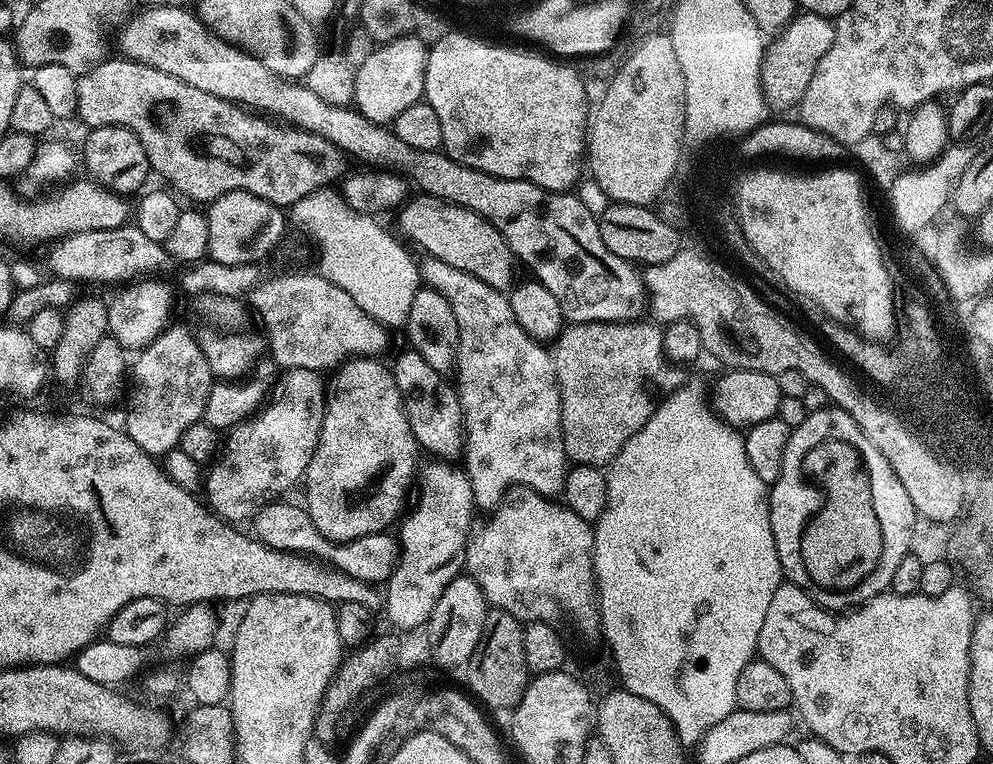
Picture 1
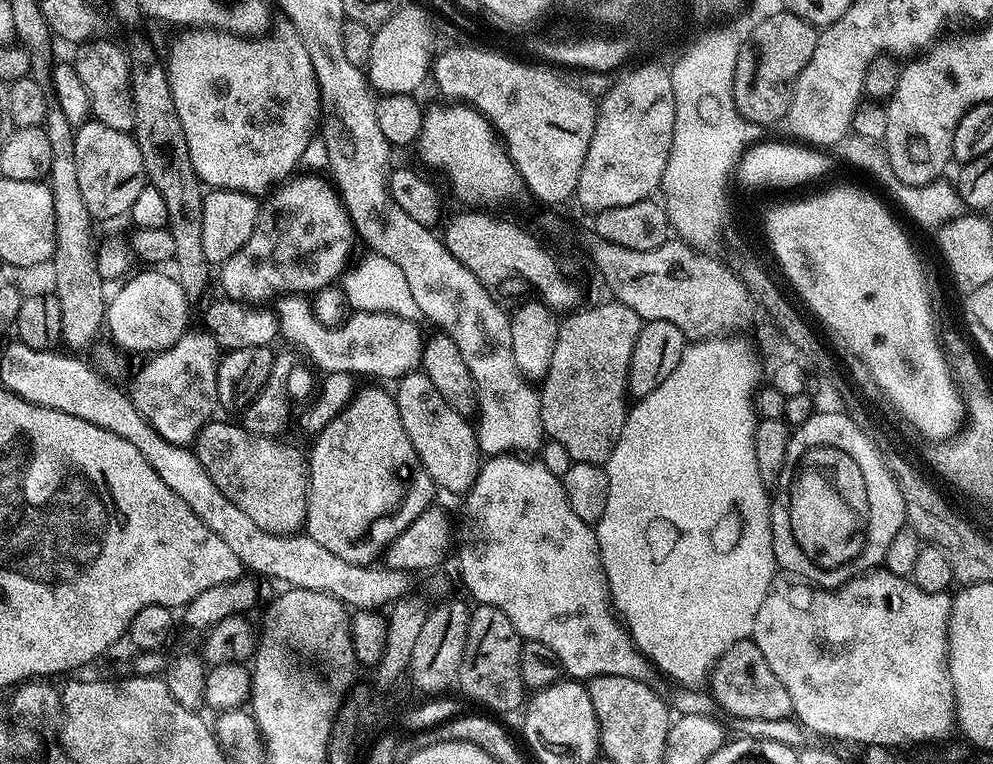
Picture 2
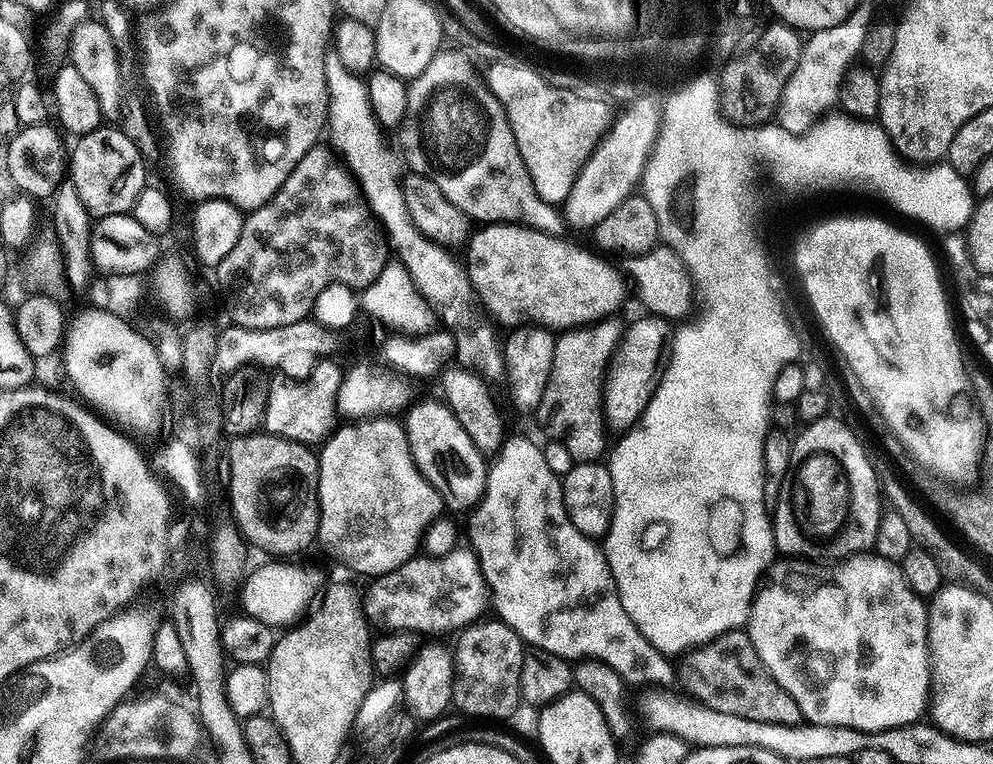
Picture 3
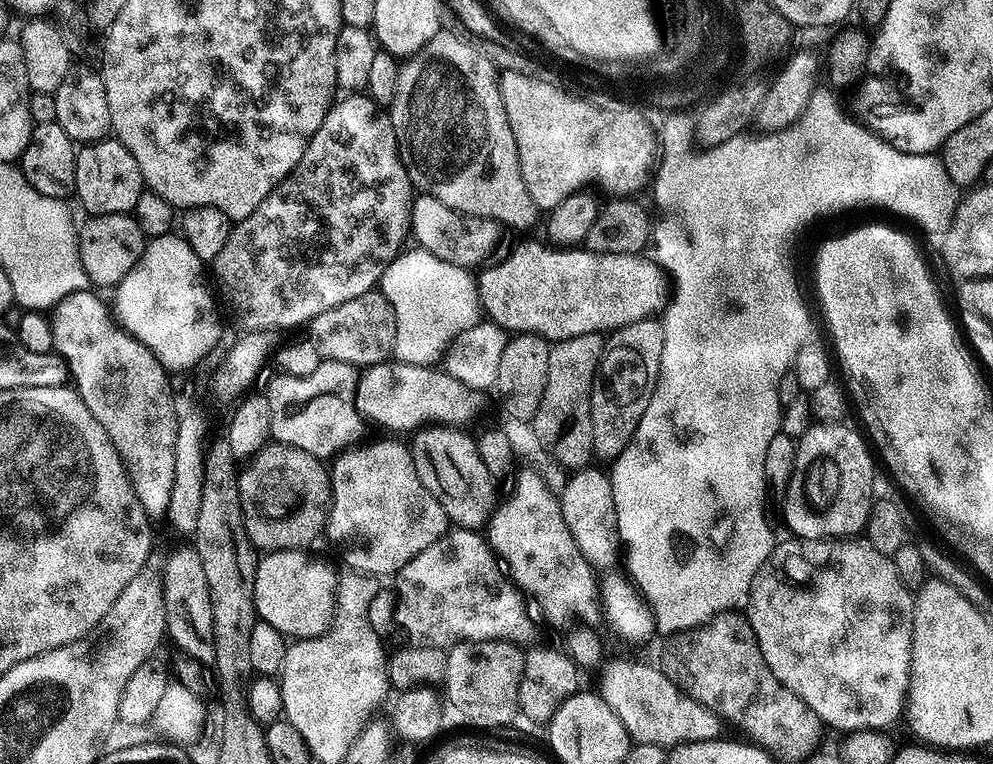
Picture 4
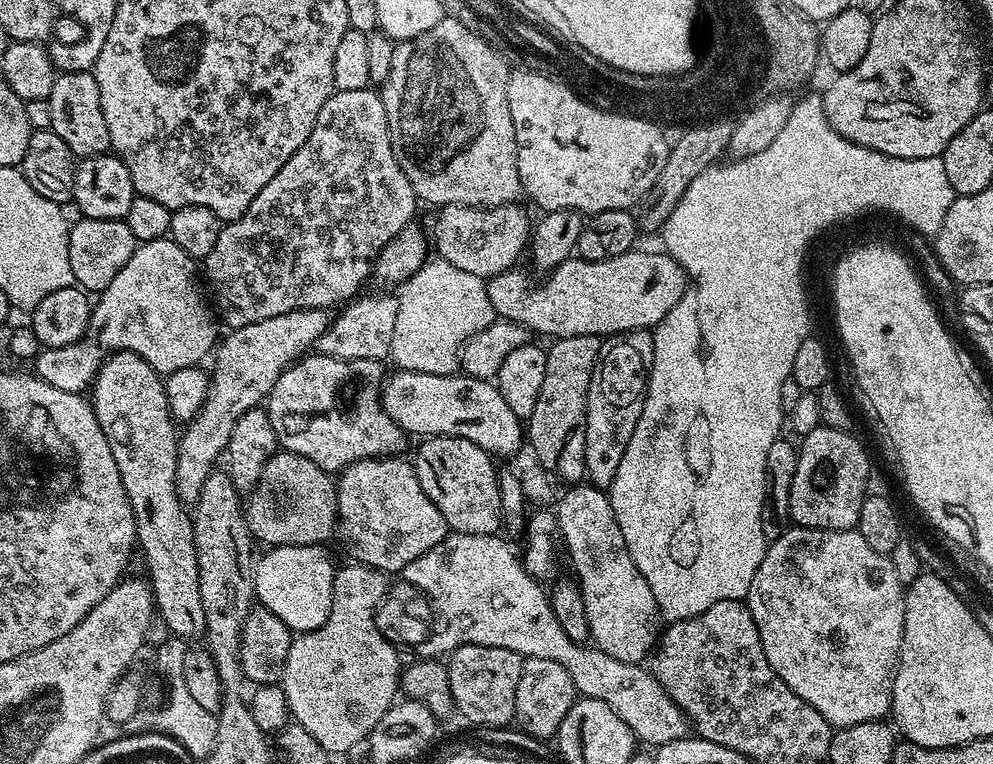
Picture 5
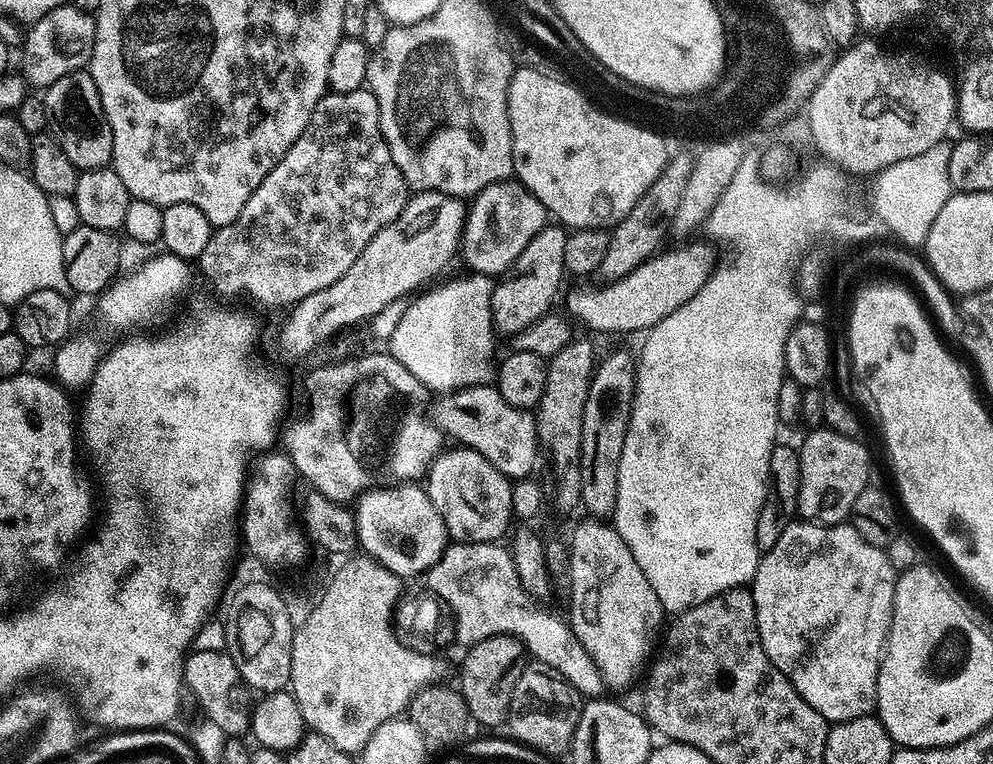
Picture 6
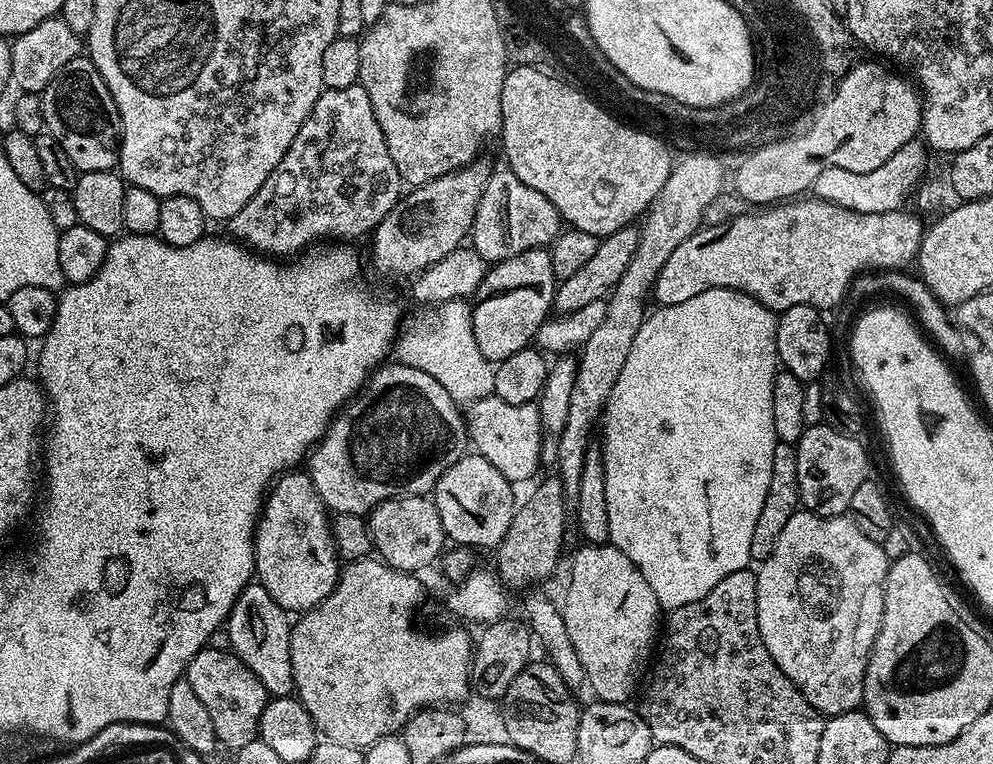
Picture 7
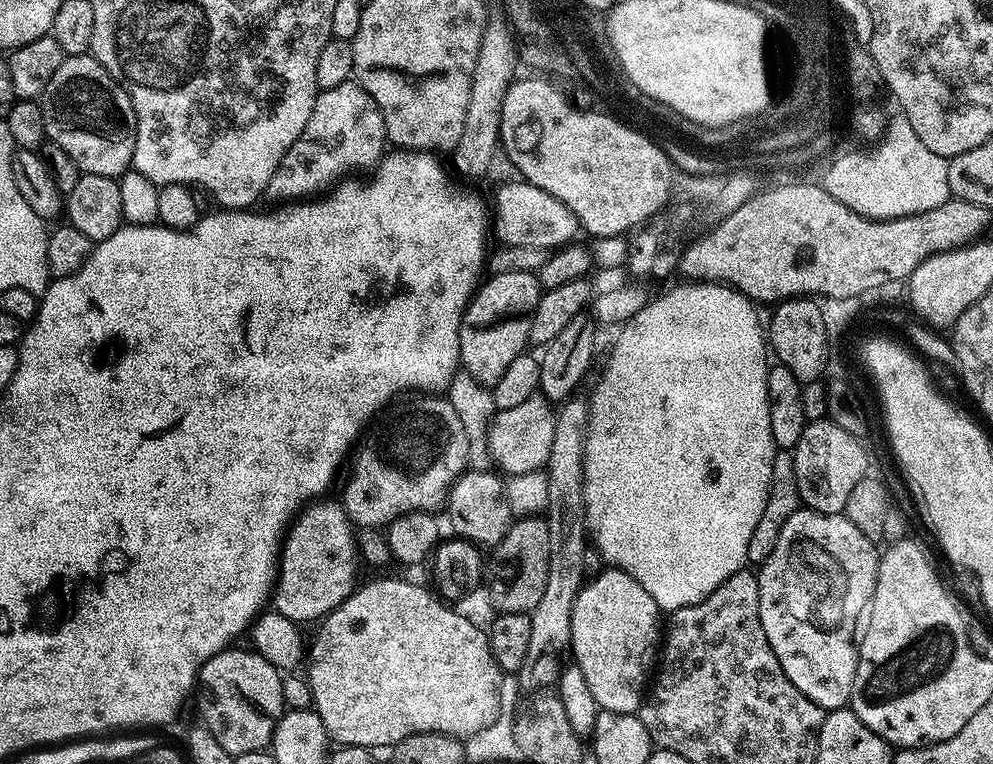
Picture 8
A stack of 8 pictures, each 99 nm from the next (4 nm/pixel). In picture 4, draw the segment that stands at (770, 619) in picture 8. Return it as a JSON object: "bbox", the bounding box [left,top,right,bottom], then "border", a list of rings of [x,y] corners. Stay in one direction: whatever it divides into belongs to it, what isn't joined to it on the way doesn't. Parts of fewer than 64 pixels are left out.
{"bbox":[746,542,914,734],"border":[[[801,542],[798,545],[798,556],[775,556],[773,552],[768,560],[752,579],[752,591],[746,605],[746,620],[752,625],[756,640],[764,655],[764,660],[770,666],[775,676],[798,694],[814,714],[828,727],[841,728],[844,734],[852,732],[871,732],[873,730],[891,729],[896,719],[906,712],[906,701],[909,699],[908,683],[912,680],[912,617],[914,615],[913,593],[898,578],[895,563],[889,557],[883,556],[878,549],[867,542]]]}

